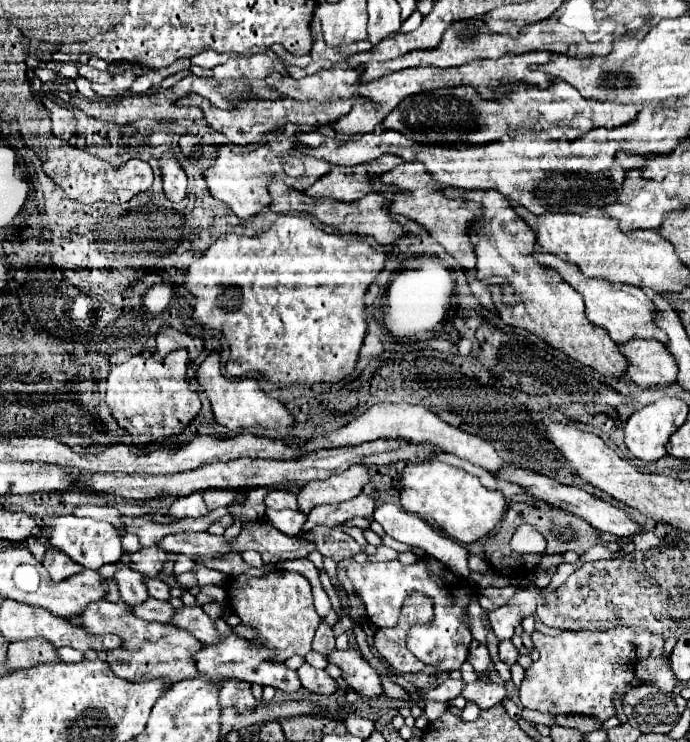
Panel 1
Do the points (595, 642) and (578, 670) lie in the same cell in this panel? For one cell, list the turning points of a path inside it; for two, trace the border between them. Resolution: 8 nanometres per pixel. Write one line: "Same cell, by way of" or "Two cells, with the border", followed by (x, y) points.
Same cell, by way of (583, 653)

